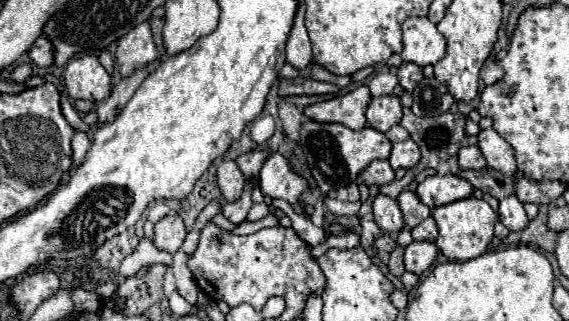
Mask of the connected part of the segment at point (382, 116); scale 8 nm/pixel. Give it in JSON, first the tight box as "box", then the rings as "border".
{"box":[366,96,402,132],"border":[[[378,96],[372,98],[366,110],[366,124],[378,132],[388,132],[402,120],[402,104],[398,96]]]}

